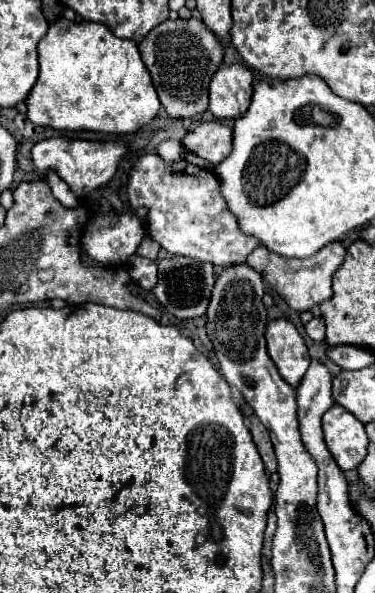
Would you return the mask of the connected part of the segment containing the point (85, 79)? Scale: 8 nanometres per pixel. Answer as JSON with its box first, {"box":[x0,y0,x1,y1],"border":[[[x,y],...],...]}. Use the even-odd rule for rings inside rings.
{"box":[26,19,160,133],"border":[[[58,19],[50,25],[48,33],[38,43],[40,75],[30,95],[26,97],[26,117],[42,127],[52,127],[58,131],[100,131],[100,133],[136,133],[140,127],[148,125],[158,109],[160,101],[146,65],[140,59],[140,51],[134,41],[118,39],[112,31],[94,21],[68,21]]]}

